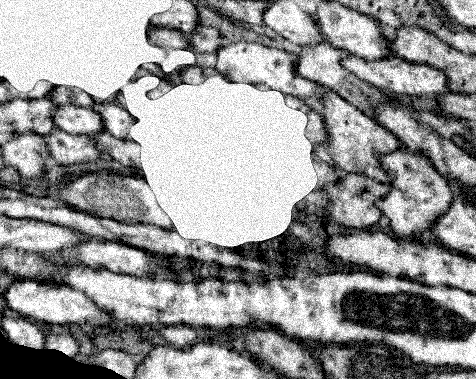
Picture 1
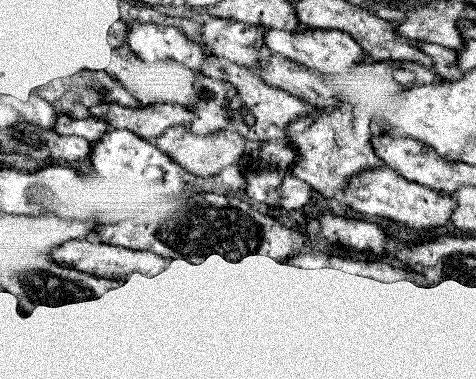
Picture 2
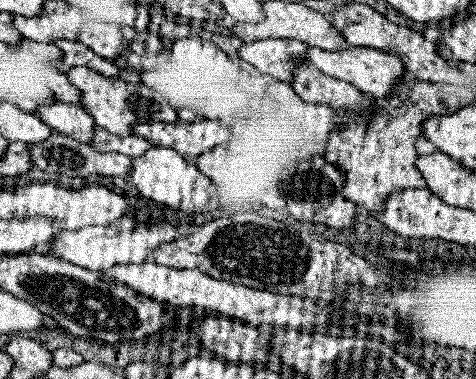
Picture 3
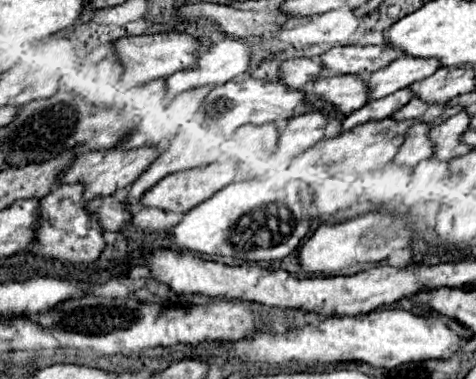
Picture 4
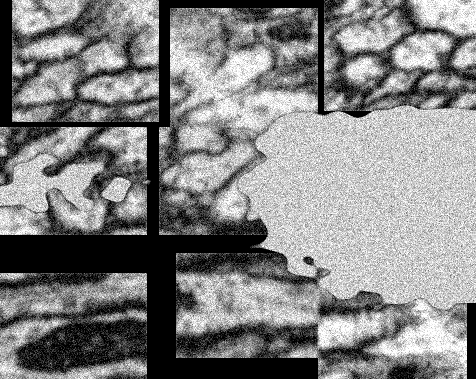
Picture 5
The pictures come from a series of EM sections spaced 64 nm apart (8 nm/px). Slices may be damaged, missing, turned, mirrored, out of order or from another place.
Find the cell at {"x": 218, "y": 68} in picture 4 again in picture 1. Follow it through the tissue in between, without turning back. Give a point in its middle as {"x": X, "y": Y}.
{"x": 284, "y": 17}

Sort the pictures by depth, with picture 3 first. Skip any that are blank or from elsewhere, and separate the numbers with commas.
3, 2, 1, 5, 4

